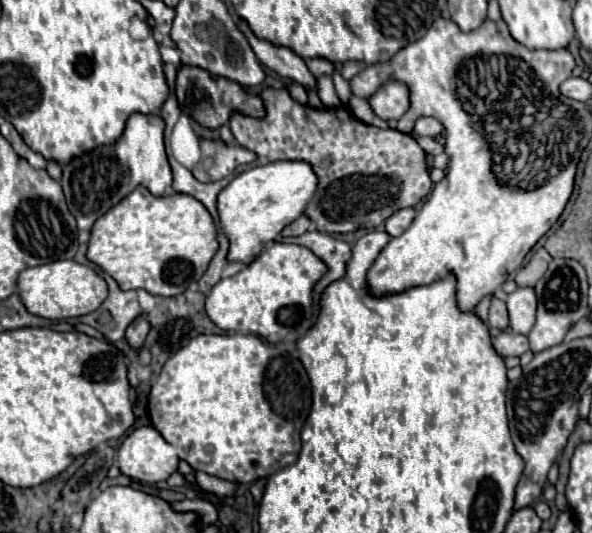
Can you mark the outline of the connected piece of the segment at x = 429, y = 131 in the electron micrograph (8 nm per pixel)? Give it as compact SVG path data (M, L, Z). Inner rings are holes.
M420 116L416 120L416 136L438 136L442 132L442 124L436 118Z

